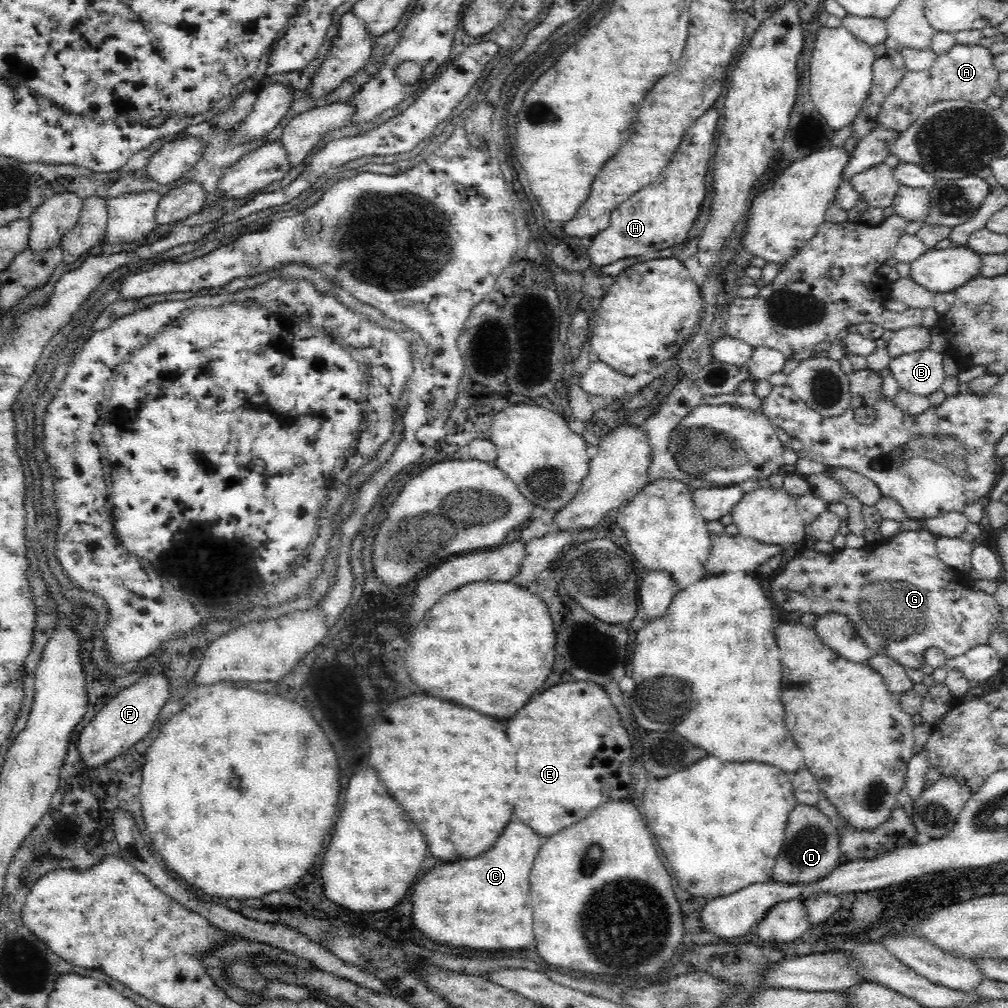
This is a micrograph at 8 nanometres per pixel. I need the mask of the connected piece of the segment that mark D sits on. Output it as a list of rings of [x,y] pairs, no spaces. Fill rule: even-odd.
[[[797,804],[789,814],[782,850],[772,870],[772,881],[811,883],[828,876],[840,865],[840,841],[837,822],[824,816],[819,808]]]

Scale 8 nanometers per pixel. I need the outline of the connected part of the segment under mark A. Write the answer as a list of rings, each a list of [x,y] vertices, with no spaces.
[[[956,43],[942,56],[938,55],[933,65],[922,72],[906,71],[894,90],[885,98],[877,118],[877,125],[889,132],[902,133],[914,123],[928,106],[939,101],[963,99],[970,103],[985,101],[999,88],[998,70],[994,69],[990,49],[981,45]]]

